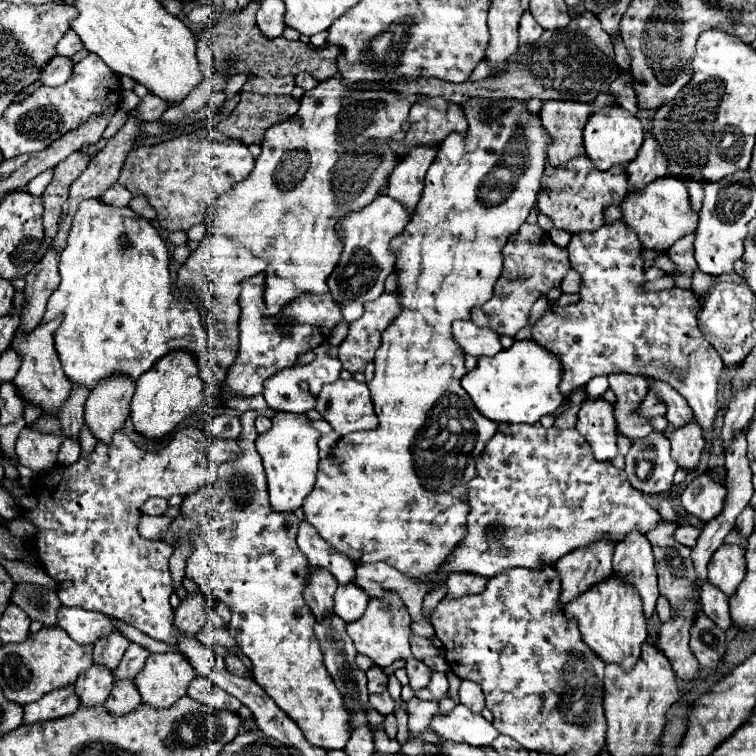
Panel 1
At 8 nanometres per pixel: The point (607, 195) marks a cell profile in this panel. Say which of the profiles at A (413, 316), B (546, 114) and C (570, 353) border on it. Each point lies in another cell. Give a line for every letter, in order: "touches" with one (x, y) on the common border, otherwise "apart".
A: touches (543, 185)
B: touches (566, 162)
C: touches (587, 231)

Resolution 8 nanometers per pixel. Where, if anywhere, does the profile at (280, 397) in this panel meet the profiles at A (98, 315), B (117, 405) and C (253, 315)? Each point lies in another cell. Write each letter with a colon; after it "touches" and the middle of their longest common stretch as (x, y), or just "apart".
A: touches (267, 403)
B: apart
C: touches (274, 374)

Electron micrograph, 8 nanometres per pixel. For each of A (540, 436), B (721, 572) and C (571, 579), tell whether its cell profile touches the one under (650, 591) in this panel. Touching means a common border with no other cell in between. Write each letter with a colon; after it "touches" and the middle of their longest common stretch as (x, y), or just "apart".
A: touches (629, 534)
B: apart
C: touches (612, 558)

